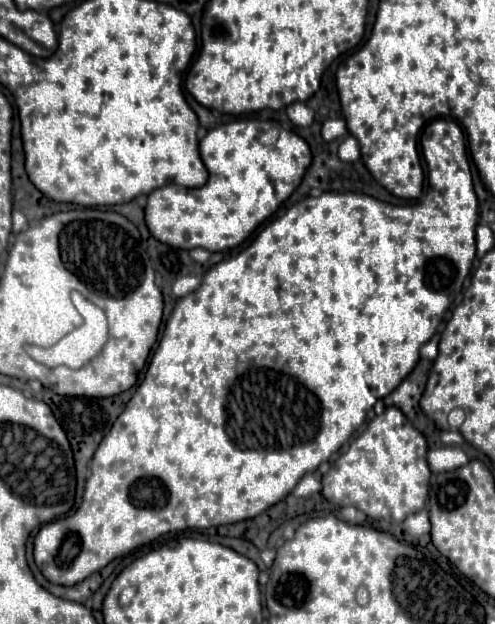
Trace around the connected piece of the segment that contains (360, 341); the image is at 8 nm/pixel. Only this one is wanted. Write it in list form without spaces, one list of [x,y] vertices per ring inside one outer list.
[[[437,118],[423,128],[419,142],[429,170],[429,190],[417,204],[393,206],[355,192],[325,192],[317,198],[305,198],[291,210],[287,210],[287,214],[283,214],[281,218],[271,220],[243,250],[247,254],[239,254],[233,260],[213,266],[205,274],[199,290],[187,294],[177,302],[171,318],[167,320],[163,338],[151,358],[145,380],[93,456],[91,478],[87,480],[79,510],[73,516],[45,524],[35,536],[35,564],[49,582],[75,586],[93,572],[105,568],[111,560],[125,556],[139,546],[151,544],[153,540],[169,532],[181,532],[185,528],[211,528],[255,518],[257,514],[283,500],[307,472],[315,472],[321,462],[327,462],[335,452],[339,452],[339,448],[365,422],[367,412],[375,406],[375,402],[391,394],[415,368],[421,346],[437,332],[437,326],[441,324],[455,296],[461,292],[463,282],[473,268],[475,226],[479,218],[479,204],[473,190],[466,137],[461,126],[450,118]]]

